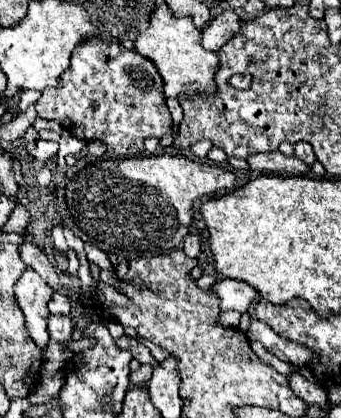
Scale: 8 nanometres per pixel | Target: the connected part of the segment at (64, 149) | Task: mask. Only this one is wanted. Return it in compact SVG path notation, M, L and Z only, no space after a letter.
M64 130L62 133L62 136L60 137L58 144L59 144L59 152L57 154L58 156L58 161L57 161L57 166L60 170L65 170L66 164L65 164L65 159L64 157L67 156L70 152L76 151L76 150L82 150L86 142L84 140L80 140L74 135L72 135L70 131Z

